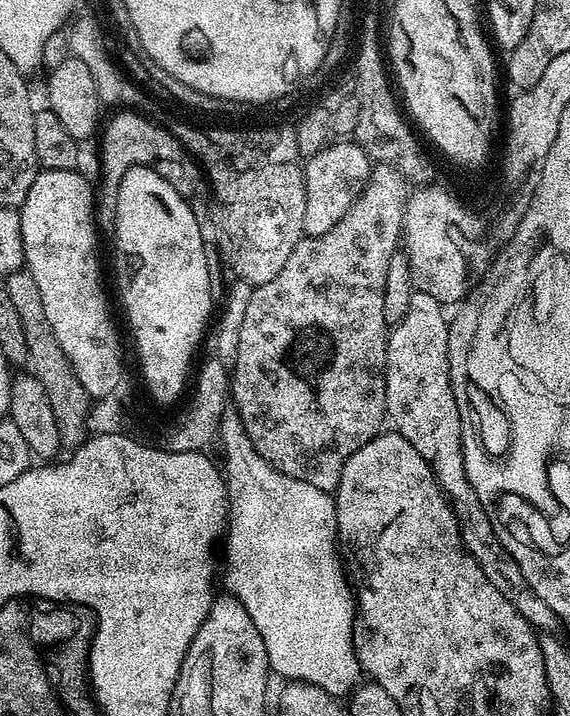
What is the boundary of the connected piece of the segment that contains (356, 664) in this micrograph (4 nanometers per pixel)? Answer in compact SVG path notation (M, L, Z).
M250 438L226 442L222 445L224 452L224 464L222 460L222 472L226 477L228 489L229 513L226 521L226 540L228 536L228 588L227 591L236 597L242 606L246 606L246 614L254 618L254 626L258 626L258 634L262 634L262 642L266 646L268 655L268 667L273 673L285 676L285 681L300 681L312 683L321 687L335 698L347 697L356 688L362 676L360 661L356 658L356 646L354 643L354 629L358 624L358 604L354 599L354 588L348 585L344 577L344 568L340 565L338 549L338 533L336 531L336 502L329 493L318 490L318 486L310 486L310 482L302 482L298 478L290 478L286 474L277 472L269 464L266 458L259 456L250 442Z

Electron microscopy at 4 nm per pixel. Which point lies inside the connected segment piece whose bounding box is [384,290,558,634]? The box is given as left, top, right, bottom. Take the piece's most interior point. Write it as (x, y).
(422, 403)

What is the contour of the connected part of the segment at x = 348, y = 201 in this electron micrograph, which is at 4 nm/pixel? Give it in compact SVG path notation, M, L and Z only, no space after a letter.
M348 138L329 143L322 151L307 157L303 163L306 192L304 236L321 236L340 221L342 214L346 214L346 210L350 210L350 206L359 198L360 192L367 186L374 164L363 145Z

